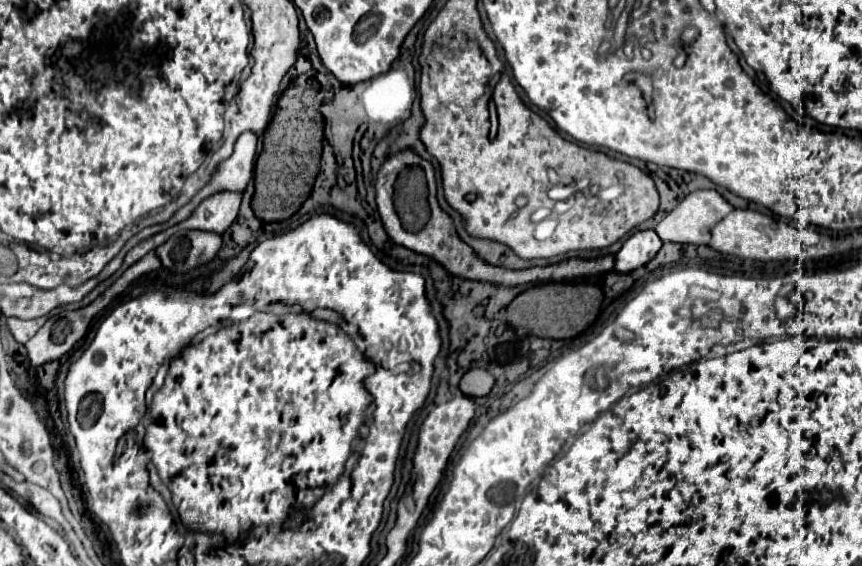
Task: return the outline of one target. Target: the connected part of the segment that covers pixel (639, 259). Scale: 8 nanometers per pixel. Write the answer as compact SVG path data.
M638 231L634 233L622 249L616 253L614 271L616 273L630 273L640 265L646 265L662 247L660 237L654 231Z

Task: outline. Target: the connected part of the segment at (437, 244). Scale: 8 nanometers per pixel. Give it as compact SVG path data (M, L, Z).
M410 149L400 151L398 155L388 157L388 159L384 161L384 165L380 167L378 177L376 177L376 185L374 185L374 187L376 187L376 205L378 205L378 213L380 213L380 219L382 219L382 223L384 223L384 229L386 229L386 233L388 233L388 237L390 237L396 245L402 245L402 247L406 247L406 249L410 249L410 251L414 251L414 253L420 253L420 255L426 255L426 257L434 259L434 261L440 263L452 277L462 277L462 279L472 279L472 281L484 281L484 283L486 283L486 269L502 269L502 267L492 267L492 265L484 263L466 243L460 241L460 237L456 235L456 229L454 229L454 225L452 225L452 219L450 219L450 217L440 209L440 205L438 205L436 193L434 193L432 199L430 199L432 217L430 217L430 221L426 223L426 227L424 227L422 231L418 231L418 233L408 233L408 231L402 229L400 219L398 219L398 215L396 215L396 211L394 211L392 199L394 181L396 181L396 177L400 175L400 163L416 163L416 165L422 165L422 169L426 169L426 171L432 169L432 165L430 165L428 161L418 159Z

